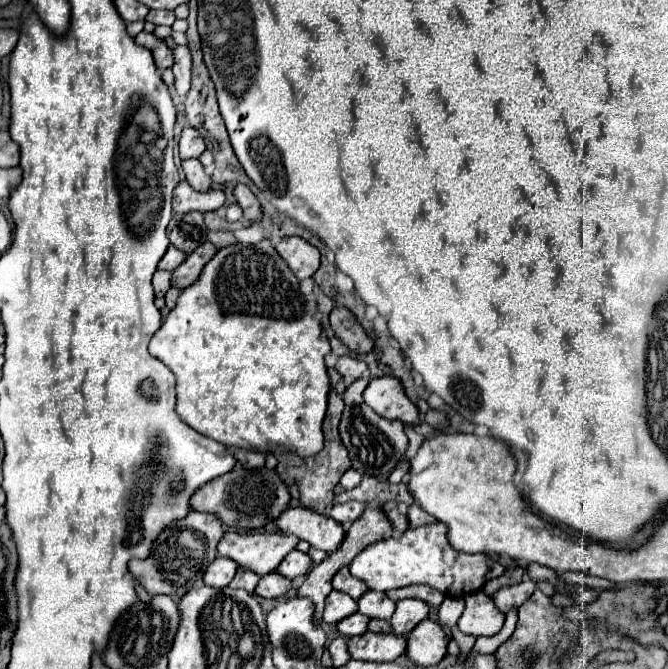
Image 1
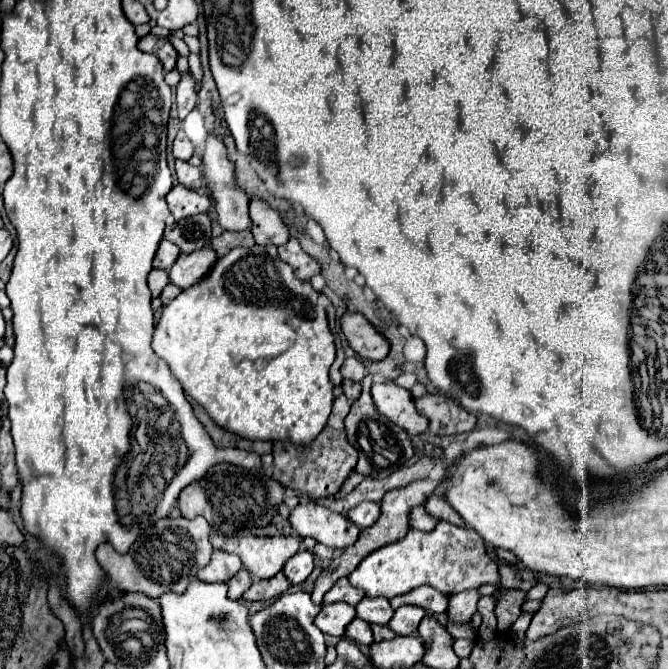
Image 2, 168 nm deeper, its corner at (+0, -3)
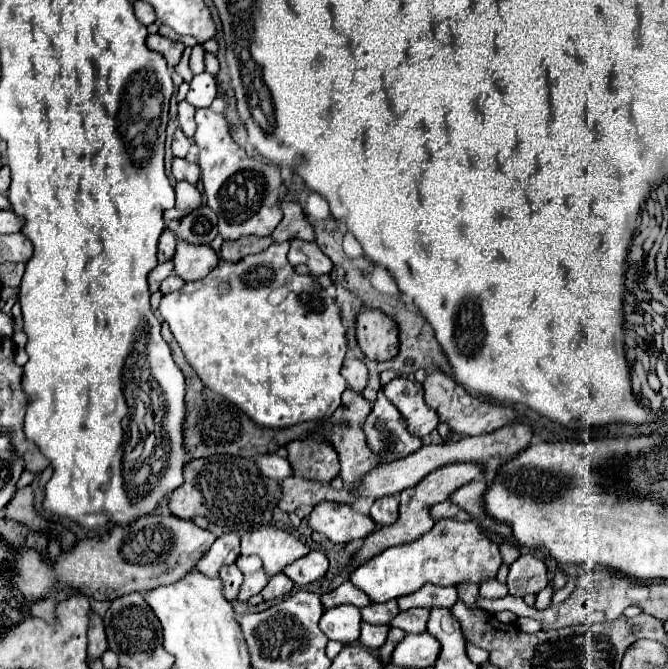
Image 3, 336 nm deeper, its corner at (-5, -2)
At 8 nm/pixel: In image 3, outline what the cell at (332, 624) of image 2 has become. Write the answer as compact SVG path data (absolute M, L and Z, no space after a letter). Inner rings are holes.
M339 605L323 613L321 617L321 631L343 645L351 645L359 639L361 629L361 615L355 605Z

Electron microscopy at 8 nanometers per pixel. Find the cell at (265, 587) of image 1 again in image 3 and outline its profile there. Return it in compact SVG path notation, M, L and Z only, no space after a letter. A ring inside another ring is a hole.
M279 573L279 575L275 575L275 577L269 579L269 583L265 585L265 589L263 589L259 595L255 595L255 597L249 599L249 605L259 605L259 603L263 603L263 601L279 599L279 597L287 595L291 589L293 589L293 581L291 581L287 575Z

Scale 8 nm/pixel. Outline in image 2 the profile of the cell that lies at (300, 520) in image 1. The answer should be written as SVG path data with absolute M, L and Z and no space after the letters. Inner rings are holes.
M316 502L298 504L288 520L302 538L314 538L316 542L336 550L352 546L360 534L360 528L350 524L346 516L336 514Z

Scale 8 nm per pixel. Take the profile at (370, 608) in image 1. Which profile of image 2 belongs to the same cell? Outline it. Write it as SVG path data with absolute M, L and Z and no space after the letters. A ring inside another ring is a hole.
M362 598L356 606L356 616L370 624L388 624L394 610L386 598Z

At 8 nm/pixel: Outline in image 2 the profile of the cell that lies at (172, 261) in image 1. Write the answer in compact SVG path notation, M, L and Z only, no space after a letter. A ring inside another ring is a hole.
M162 240L162 242L160 242L160 246L158 246L158 252L156 252L156 258L154 258L154 268L170 270L170 268L172 268L172 264L178 260L178 256L180 256L178 246L174 246L172 242Z

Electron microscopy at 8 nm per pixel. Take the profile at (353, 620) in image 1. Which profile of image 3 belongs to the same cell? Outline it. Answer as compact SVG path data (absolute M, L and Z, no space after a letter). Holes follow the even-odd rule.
M361 623L361 643L369 649L379 649L389 633L391 625L371 625L371 623Z

